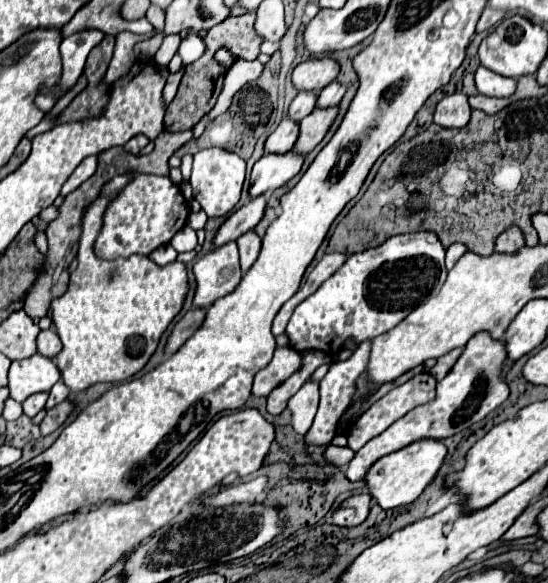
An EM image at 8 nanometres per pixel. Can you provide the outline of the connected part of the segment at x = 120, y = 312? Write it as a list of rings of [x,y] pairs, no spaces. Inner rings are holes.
[[[113,192],[107,198],[93,200],[81,218],[81,240],[79,240],[79,266],[71,272],[69,288],[63,296],[53,300],[51,314],[55,330],[63,342],[63,350],[55,356],[55,364],[61,370],[63,382],[73,390],[81,392],[95,382],[121,382],[137,374],[151,354],[155,352],[161,334],[167,330],[171,320],[179,314],[185,294],[187,294],[187,268],[183,262],[171,262],[165,266],[157,266],[149,256],[129,256],[119,260],[99,260],[93,254],[93,245],[101,230],[101,216],[115,196]]]

